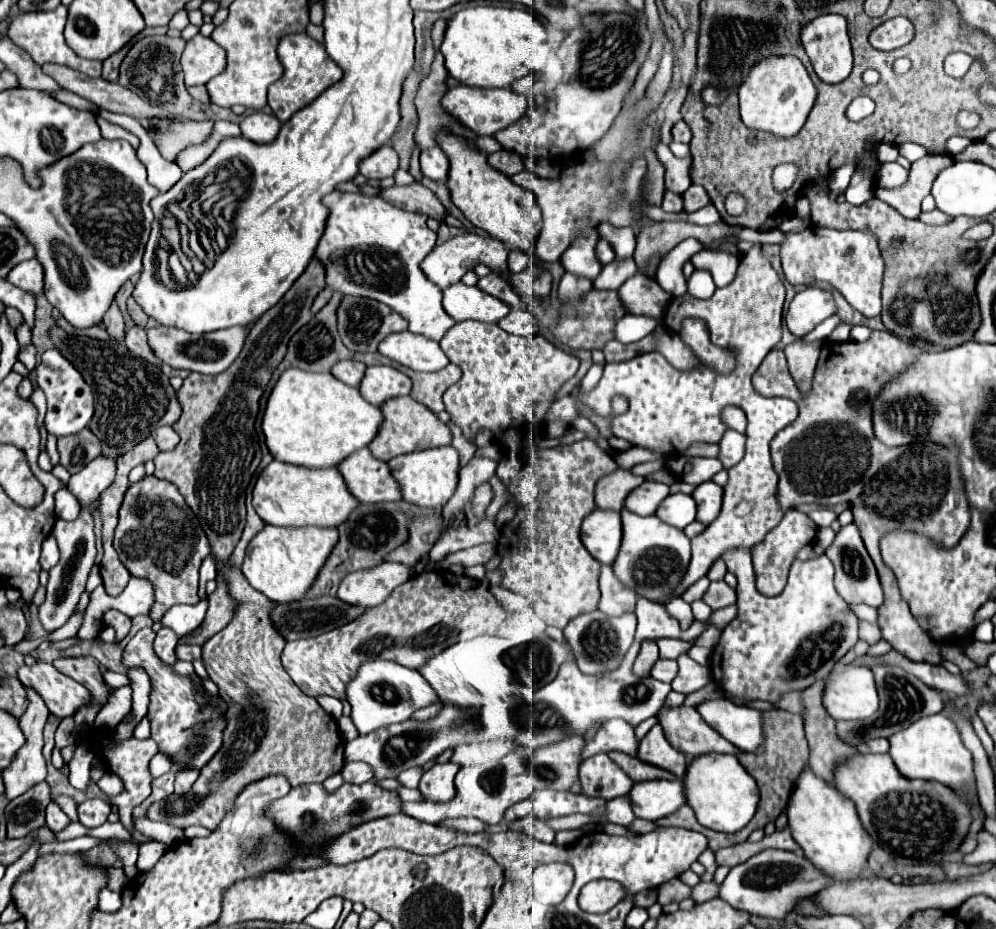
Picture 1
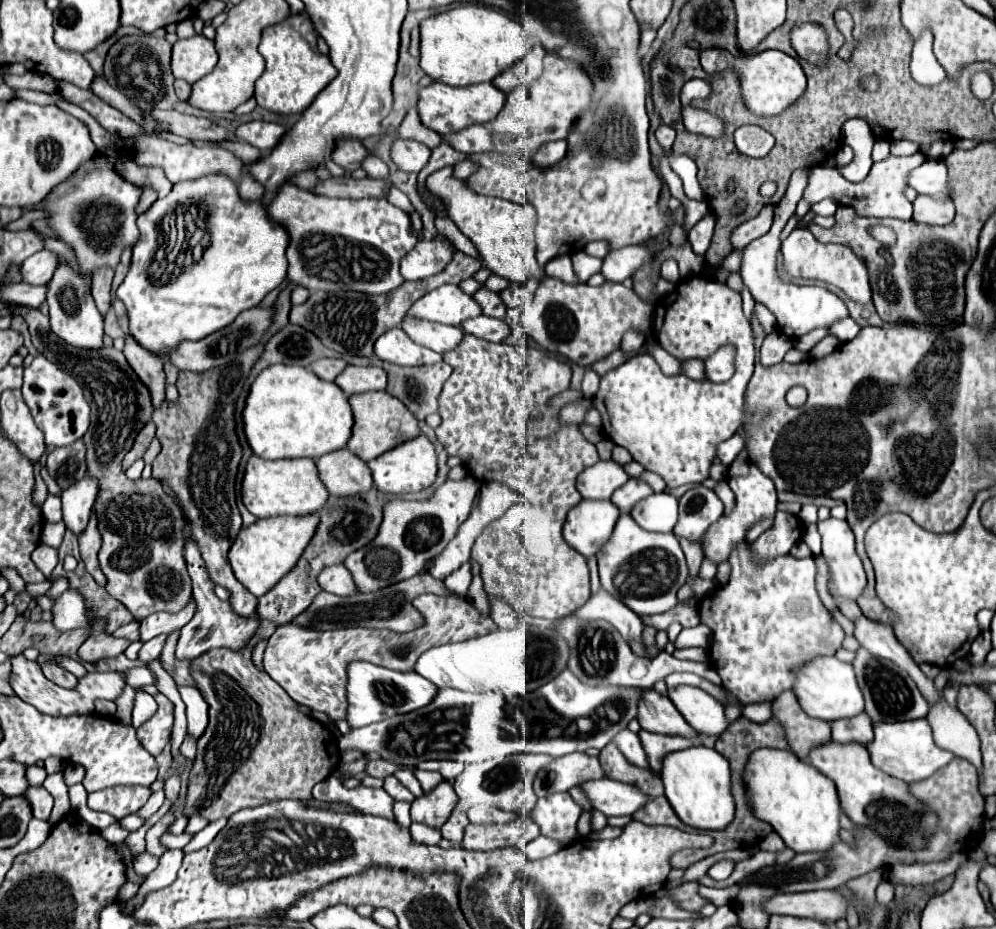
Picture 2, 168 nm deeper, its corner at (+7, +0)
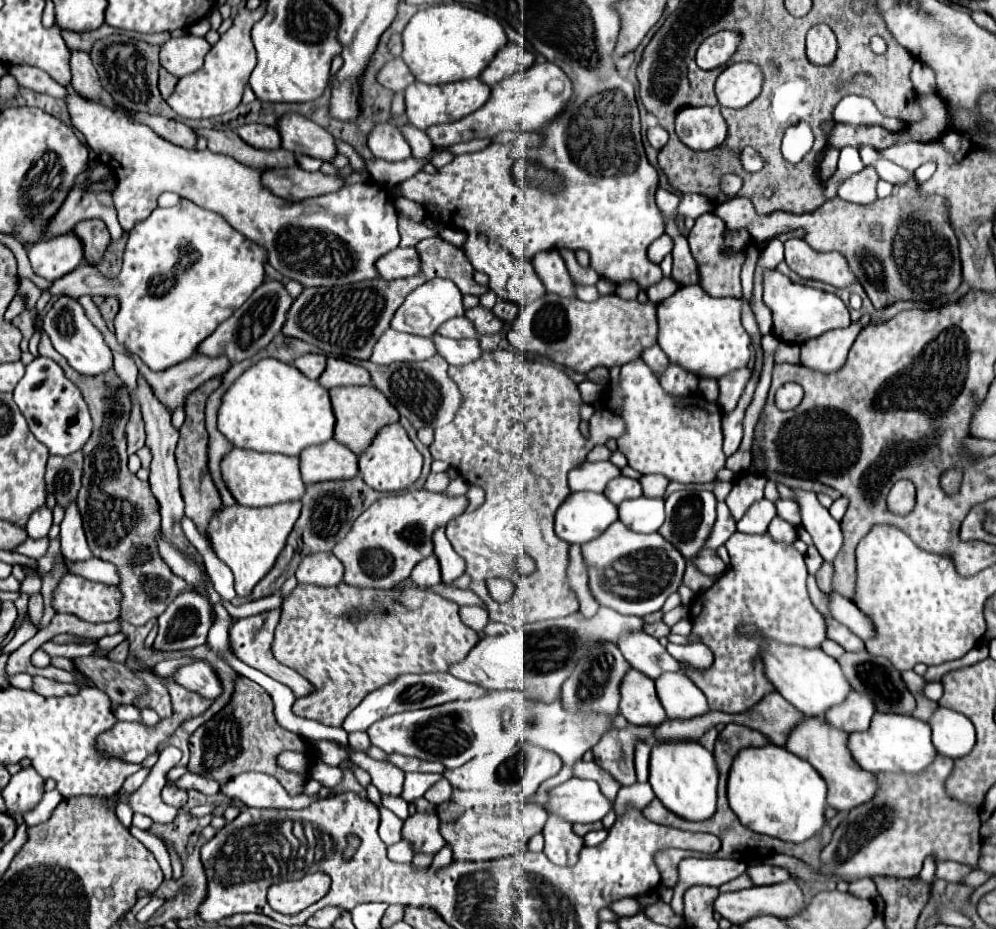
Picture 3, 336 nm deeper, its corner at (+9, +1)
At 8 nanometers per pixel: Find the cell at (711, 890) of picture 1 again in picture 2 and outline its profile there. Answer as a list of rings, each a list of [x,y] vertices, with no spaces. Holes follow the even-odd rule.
[[[700,885],[700,887],[698,887],[698,893],[700,893],[706,901],[714,903],[716,907],[720,907],[720,905],[732,903],[734,897],[736,897],[736,893],[738,893],[738,889],[740,889],[740,885],[732,885],[732,887],[726,887],[726,889],[710,889],[710,887]]]

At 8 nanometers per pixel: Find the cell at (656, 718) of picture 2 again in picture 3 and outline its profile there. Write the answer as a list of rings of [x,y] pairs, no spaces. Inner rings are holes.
[[[634,668],[620,684],[620,714],[636,726],[658,726],[668,718],[656,696],[654,680]]]

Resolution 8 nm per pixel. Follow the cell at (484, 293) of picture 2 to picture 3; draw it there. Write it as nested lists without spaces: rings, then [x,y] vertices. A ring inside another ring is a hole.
[[[482,306],[466,310],[466,318],[474,324],[474,328],[480,336],[486,336],[486,334],[492,336],[502,330],[502,322],[492,314],[492,310],[486,310]]]

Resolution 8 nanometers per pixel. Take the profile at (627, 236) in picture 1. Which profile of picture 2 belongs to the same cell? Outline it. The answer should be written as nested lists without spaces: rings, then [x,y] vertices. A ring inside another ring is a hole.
[[[590,241],[584,251],[589,255],[603,259],[610,251],[610,245],[608,241]]]

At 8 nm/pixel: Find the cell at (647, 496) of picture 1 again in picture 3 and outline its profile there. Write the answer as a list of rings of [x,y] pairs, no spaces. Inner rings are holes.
[[[618,476],[618,478],[610,480],[610,484],[606,486],[604,494],[612,504],[620,504],[620,502],[624,502],[628,498],[640,498],[642,496],[642,486],[640,486],[638,480]]]

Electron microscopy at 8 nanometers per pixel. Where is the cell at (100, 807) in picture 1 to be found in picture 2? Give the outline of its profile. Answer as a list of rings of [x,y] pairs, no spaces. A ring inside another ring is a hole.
[[[110,787],[88,795],[88,807],[92,811],[104,811],[122,819],[138,811],[150,797],[148,787]]]

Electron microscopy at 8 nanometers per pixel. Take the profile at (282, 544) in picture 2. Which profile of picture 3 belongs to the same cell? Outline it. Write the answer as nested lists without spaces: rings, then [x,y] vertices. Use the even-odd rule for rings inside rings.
[[[294,500],[290,504],[274,504],[264,508],[246,508],[234,504],[230,508],[224,506],[218,512],[214,512],[214,518],[206,528],[206,536],[216,556],[232,570],[234,588],[238,596],[248,596],[252,588],[258,584],[258,580],[262,580],[274,566],[294,522],[298,520],[300,508],[302,504]]]

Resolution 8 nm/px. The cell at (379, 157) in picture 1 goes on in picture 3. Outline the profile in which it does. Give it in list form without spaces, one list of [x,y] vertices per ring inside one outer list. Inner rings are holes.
[[[288,112],[276,124],[282,140],[282,148],[294,152],[296,156],[312,156],[330,162],[336,156],[334,138],[318,124],[310,122],[302,114]]]

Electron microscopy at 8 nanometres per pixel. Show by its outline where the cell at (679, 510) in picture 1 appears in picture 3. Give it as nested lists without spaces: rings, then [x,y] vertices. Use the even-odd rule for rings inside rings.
[[[646,496],[626,500],[618,506],[618,514],[620,520],[634,532],[658,532],[658,528],[664,524],[664,500]]]

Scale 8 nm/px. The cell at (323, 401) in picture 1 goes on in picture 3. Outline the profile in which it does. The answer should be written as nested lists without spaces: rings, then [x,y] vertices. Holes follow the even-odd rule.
[[[266,358],[258,364],[250,366],[222,396],[222,404],[218,408],[218,430],[238,448],[252,448],[258,452],[280,452],[286,456],[300,456],[306,446],[328,442],[334,434],[336,418],[332,414],[328,390],[318,382],[306,378],[292,364]]]

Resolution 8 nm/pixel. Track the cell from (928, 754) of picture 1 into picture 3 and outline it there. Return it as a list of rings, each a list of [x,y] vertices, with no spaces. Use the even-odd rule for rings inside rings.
[[[874,714],[866,732],[852,732],[848,746],[854,762],[866,772],[906,772],[918,774],[936,758],[936,748],[930,742],[930,726],[922,720],[904,714]]]

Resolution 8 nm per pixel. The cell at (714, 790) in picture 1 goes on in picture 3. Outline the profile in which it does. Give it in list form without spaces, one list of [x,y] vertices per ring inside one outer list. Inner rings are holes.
[[[686,740],[686,744],[654,744],[650,756],[650,786],[658,800],[680,818],[708,820],[716,812],[718,768],[712,752],[696,740]]]

